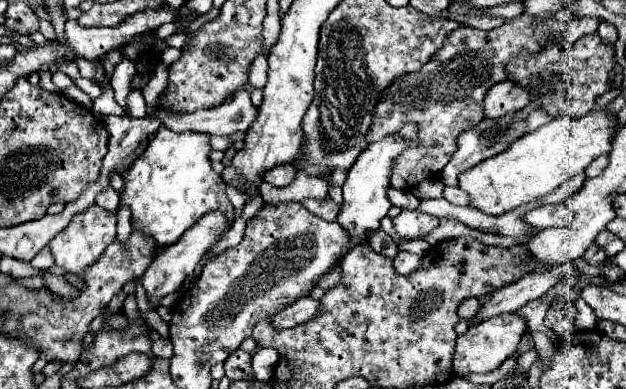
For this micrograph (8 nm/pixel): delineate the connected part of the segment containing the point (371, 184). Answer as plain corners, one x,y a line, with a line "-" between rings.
412,121
404,123
400,131
392,133
392,135
386,135
376,143
370,143
370,147
358,157
358,163
354,163
354,167
348,171
346,183
342,185
342,189
344,189
344,205
342,205
336,221
350,233
354,243
364,243
366,241
366,231
378,229
380,219
392,207
392,203
388,199
390,173
394,169
396,159
402,155
402,151
418,145
418,141
420,141
418,131
420,131
420,127
416,123
412,123

